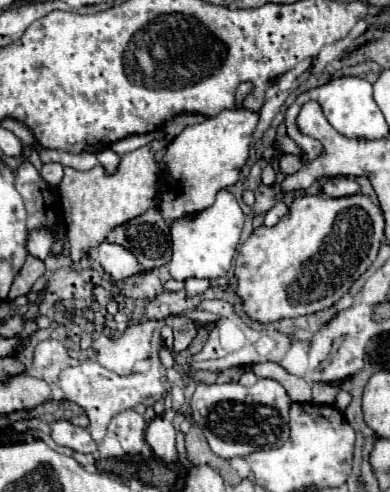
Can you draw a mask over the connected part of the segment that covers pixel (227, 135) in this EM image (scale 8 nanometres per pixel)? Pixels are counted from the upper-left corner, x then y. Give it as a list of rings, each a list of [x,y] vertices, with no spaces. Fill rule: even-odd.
[[[225,109],[215,117],[207,117],[203,123],[185,127],[183,133],[173,139],[173,143],[167,147],[167,153],[163,155],[167,175],[163,171],[159,187],[159,211],[167,225],[181,217],[201,213],[213,205],[213,199],[221,189],[237,183],[239,173],[249,157],[249,143],[257,121],[259,115],[253,111]],[[171,189],[175,191],[173,199]]]

